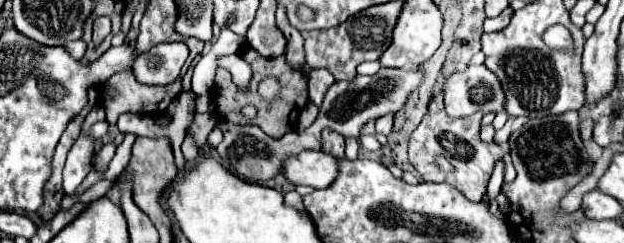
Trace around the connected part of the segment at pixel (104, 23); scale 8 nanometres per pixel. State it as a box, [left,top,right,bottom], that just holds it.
[93,17,111,47]

